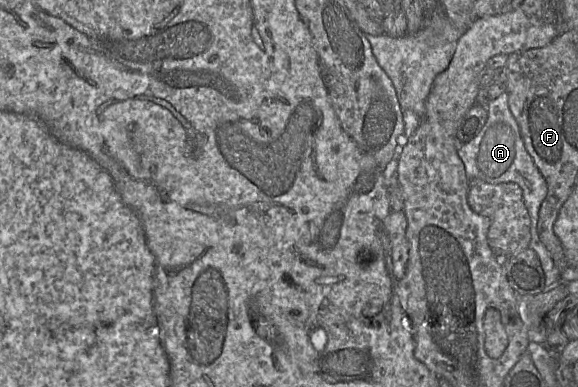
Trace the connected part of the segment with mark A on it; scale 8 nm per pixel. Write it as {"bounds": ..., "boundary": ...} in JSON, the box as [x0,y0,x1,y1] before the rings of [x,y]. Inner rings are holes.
{"bounds":[457,92,562,287],"boundary":[[[506,92],[486,106],[487,120],[479,133],[469,142],[458,144],[457,154],[462,161],[469,181],[480,180],[489,184],[514,183],[522,190],[524,205],[530,218],[531,239],[529,249],[537,255],[543,273],[545,287],[556,286],[562,280],[562,273],[555,266],[550,253],[541,243],[537,233],[539,209],[546,197],[547,186],[527,153],[518,123],[513,117]]]}

